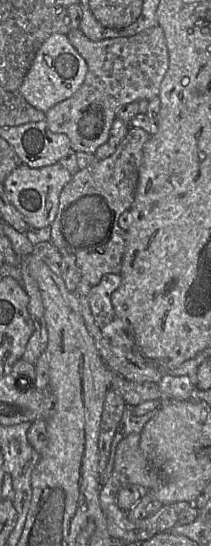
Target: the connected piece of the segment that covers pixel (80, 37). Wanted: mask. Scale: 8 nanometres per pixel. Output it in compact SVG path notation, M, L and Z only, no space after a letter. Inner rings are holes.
M154 26L136 35L93 41L80 29L70 30L66 34L72 46L84 58L88 72L80 88L69 98L56 104L46 113L48 128L54 133L66 134L74 152L96 153L99 146L108 142L110 130L117 118L120 106L142 99L151 100L159 95L161 82L169 65L169 56L163 29Z

